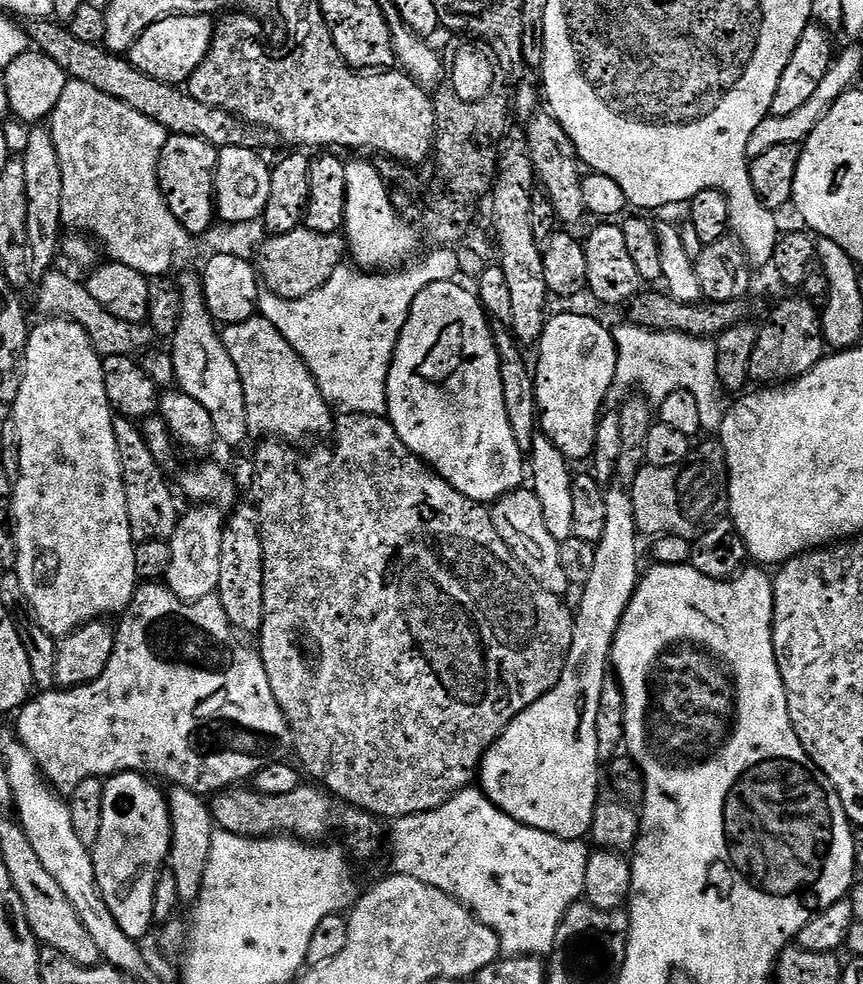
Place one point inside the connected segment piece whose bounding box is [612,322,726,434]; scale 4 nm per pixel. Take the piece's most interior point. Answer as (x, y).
(658, 362)

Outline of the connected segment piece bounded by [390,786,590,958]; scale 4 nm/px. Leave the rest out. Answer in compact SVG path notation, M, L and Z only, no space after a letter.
M469 786L467 788L463 788L462 791L458 795L454 797L450 802L446 802L442 806L438 806L434 810L430 810L429 812L423 812L422 814L414 814L413 816L401 816L399 820L391 821L390 827L392 827L392 864L397 873L401 876L409 876L410 878L418 878L418 882L422 882L426 886L434 886L438 890L442 890L447 896L453 896L457 902L463 904L465 908L468 909L469 912L472 913L473 916L476 917L477 920L481 920L483 924L486 926L490 926L490 930L494 930L494 934L498 934L498 938L500 939L500 951L501 953L507 954L512 958L544 958L551 953L552 947L554 946L554 938L558 934L558 926L562 922L562 918L568 913L568 907L571 904L577 903L583 897L584 894L584 883L586 882L586 862L588 861L590 852L589 849L584 849L585 846L581 841L578 840L563 840L562 838L558 838L554 834L546 834L542 830L538 830L537 828L531 828L530 826L526 826L525 824L519 824L517 820L514 818L510 818L510 814L506 814L502 811L501 808L496 808L494 806L494 802L490 802L489 798L485 793L476 786Z

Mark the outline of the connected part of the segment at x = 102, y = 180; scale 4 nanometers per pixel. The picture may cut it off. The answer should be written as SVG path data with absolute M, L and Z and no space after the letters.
M69 79L58 106L50 117L54 150L58 150L58 163L62 166L62 225L65 229L87 234L101 249L108 251L109 261L131 266L143 276L167 276L176 260L188 260L196 252L197 241L176 221L160 193L158 162L166 146L169 133L158 122L138 114L126 102L86 86L86 82Z

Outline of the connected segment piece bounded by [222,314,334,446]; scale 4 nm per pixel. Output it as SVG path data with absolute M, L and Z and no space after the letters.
M259 314L246 322L229 324L223 329L226 354L238 366L242 378L242 394L246 394L246 422L249 437L279 438L292 446L303 440L320 440L334 432L333 405L325 400L318 382L310 374L306 362L278 334L278 326Z

